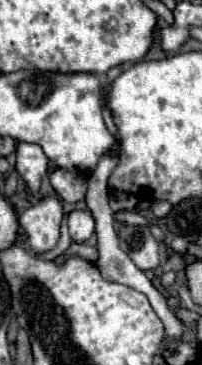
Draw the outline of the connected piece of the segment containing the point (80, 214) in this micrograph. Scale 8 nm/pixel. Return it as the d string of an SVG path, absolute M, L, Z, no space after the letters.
M74 209L68 215L68 229L70 229L70 237L76 243L84 243L86 239L90 239L94 235L94 217L90 215L88 209Z

